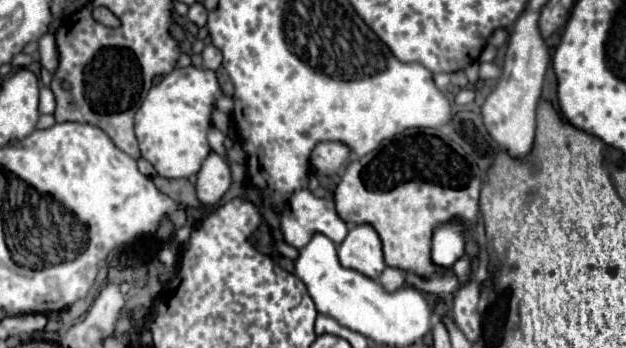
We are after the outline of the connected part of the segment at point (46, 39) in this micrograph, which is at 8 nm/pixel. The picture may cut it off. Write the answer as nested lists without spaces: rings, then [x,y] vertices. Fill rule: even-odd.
[[[48,32],[48,34],[44,34],[38,40],[38,44],[40,44],[40,62],[42,62],[42,66],[48,72],[52,72],[52,68],[56,68],[56,44],[54,44],[54,36]]]

